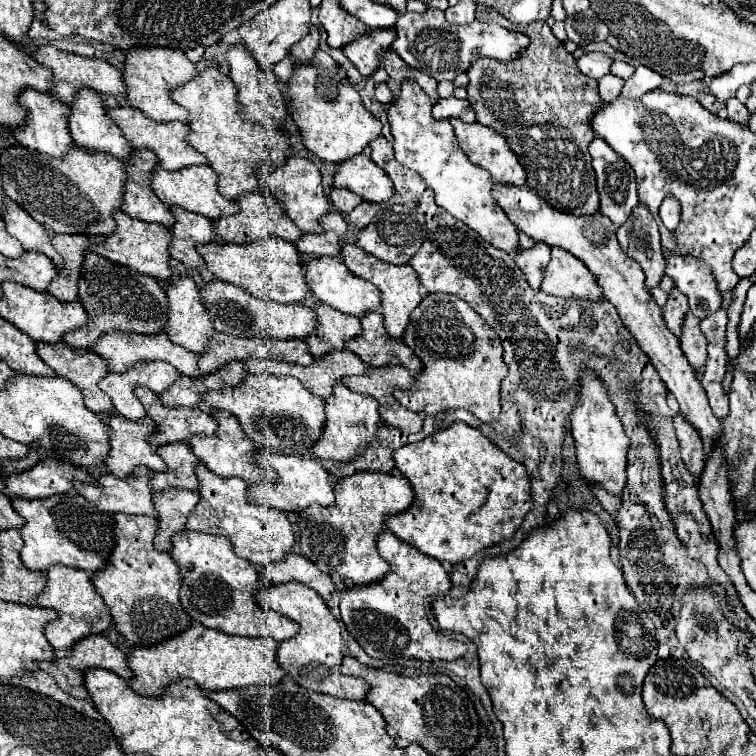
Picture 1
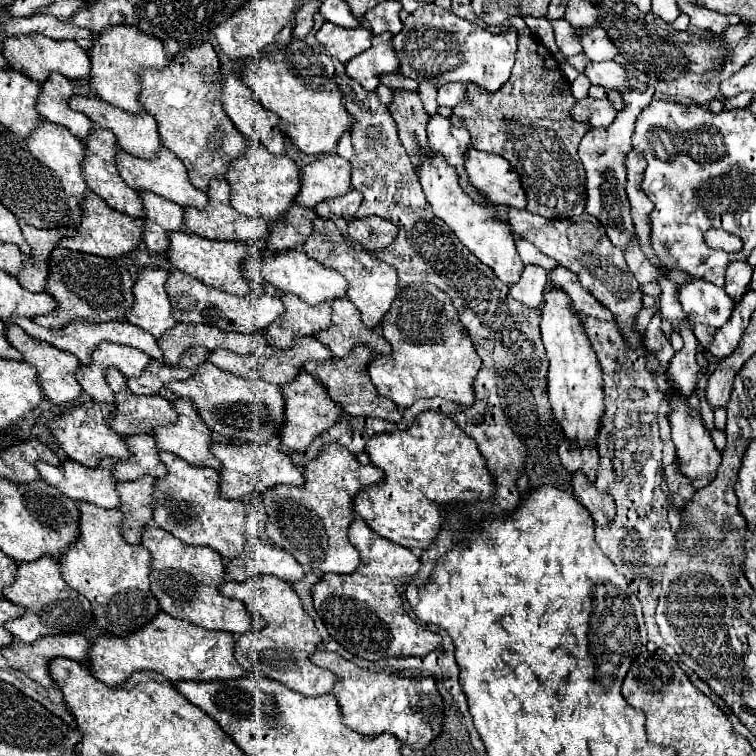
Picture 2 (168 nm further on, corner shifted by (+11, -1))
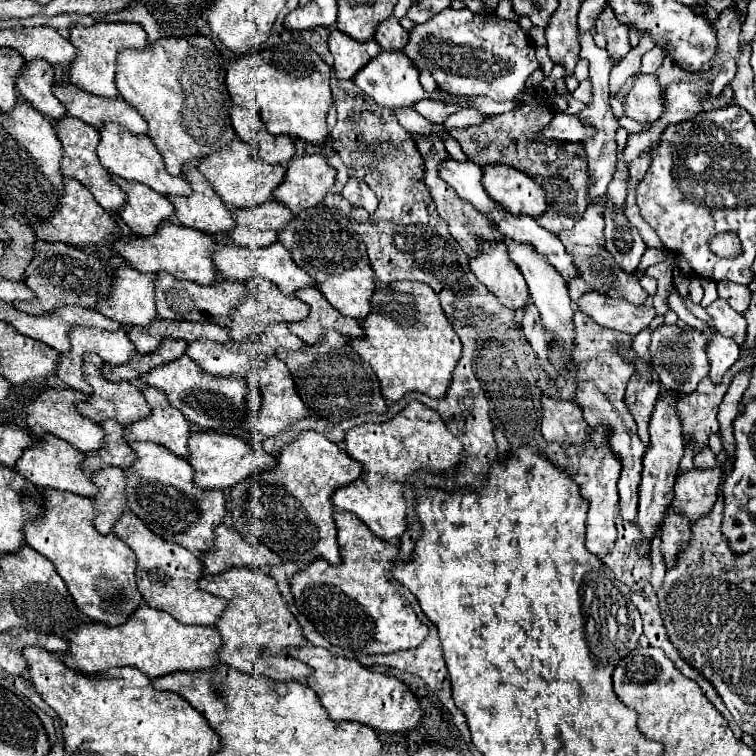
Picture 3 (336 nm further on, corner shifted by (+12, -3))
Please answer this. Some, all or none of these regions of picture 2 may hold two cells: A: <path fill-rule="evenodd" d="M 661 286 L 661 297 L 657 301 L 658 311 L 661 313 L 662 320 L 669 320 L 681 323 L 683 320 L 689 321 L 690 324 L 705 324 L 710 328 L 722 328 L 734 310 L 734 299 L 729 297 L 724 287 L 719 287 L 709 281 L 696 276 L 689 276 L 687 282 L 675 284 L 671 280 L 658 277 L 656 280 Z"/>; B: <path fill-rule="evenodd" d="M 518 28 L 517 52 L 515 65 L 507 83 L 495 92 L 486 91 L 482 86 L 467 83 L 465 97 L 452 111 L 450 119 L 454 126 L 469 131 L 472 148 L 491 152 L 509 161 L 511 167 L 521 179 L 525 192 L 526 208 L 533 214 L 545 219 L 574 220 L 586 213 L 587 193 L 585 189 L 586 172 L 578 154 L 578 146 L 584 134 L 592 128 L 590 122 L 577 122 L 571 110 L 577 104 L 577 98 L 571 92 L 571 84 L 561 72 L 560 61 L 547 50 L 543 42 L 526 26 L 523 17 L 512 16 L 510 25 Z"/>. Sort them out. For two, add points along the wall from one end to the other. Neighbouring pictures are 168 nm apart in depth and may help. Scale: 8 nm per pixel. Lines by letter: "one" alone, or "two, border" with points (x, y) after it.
A: two, border (676, 285), (676, 300), (681, 306), (686, 319)
B: one

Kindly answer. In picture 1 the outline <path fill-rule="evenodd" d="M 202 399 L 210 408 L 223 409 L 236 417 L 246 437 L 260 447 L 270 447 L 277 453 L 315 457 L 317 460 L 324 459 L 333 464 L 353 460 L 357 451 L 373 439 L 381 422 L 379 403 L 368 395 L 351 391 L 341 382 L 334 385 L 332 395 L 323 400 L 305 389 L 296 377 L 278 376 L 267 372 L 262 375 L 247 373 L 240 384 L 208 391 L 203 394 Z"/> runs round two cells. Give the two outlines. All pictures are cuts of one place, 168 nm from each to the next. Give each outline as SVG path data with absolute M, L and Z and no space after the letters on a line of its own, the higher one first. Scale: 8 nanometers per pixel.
M247 373L240 384L208 391L202 399L210 408L223 409L236 417L241 430L256 445L270 447L277 453L312 457L312 446L320 437L326 420L323 399L310 393L292 376Z
M341 382L334 385L332 395L323 400L326 420L320 437L311 449L312 457L328 460L333 464L353 460L357 451L373 439L380 425L379 403L368 395L356 393Z

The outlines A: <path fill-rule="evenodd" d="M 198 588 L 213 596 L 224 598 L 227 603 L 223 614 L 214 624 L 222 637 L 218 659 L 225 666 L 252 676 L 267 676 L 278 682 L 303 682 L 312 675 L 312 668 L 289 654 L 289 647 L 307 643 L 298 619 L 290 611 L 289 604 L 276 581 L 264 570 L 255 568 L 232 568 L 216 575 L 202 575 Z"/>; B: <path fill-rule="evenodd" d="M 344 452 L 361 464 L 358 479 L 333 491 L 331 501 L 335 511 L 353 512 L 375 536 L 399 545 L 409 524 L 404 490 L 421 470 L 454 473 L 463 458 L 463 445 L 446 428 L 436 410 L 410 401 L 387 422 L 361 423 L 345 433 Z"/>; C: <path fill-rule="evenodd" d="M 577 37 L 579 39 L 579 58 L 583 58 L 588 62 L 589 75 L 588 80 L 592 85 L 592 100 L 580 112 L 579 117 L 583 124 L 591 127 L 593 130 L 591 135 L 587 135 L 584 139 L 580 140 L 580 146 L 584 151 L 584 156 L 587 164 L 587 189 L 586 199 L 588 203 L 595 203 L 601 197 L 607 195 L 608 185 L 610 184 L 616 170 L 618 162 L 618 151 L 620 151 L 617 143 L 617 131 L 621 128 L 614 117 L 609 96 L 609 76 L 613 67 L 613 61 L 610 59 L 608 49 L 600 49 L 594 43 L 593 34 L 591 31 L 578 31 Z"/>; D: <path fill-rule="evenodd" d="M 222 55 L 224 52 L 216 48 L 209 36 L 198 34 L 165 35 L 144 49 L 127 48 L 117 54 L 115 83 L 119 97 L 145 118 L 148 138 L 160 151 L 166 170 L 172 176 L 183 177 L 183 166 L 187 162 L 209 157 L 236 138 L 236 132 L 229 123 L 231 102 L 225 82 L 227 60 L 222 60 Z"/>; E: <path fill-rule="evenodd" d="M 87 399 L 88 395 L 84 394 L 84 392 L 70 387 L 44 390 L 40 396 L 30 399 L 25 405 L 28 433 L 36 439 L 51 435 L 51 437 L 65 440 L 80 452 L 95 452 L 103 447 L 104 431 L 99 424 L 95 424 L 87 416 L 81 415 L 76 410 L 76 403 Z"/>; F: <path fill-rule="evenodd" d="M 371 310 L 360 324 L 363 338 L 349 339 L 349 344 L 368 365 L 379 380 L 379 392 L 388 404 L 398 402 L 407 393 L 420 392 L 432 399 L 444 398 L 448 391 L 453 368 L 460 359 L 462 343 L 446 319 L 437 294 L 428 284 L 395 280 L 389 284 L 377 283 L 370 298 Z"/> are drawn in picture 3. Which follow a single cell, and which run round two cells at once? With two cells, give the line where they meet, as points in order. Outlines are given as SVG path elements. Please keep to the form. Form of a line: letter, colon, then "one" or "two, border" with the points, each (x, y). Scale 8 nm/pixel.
A: one
B: one
C: one
D: one
E: one
F: one

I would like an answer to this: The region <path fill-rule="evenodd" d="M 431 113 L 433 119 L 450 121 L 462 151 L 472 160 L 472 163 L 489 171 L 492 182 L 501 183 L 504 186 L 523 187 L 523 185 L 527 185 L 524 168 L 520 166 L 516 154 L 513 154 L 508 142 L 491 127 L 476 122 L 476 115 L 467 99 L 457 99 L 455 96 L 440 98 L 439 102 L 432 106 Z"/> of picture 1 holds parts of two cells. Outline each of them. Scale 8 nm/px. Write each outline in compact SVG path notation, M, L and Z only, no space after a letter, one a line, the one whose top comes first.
M455 96L440 98L439 102L432 106L433 119L450 120L460 119L463 123L476 122L476 115L467 99L457 99Z
M456 118L449 121L454 128L462 151L472 160L472 163L489 171L489 175L492 176L492 182L501 183L504 186L523 187L523 185L527 185L524 168L520 166L516 154L513 154L512 149L508 146L508 142L504 140L502 135L497 134L491 127L480 125L477 122L471 124L463 123L460 119Z

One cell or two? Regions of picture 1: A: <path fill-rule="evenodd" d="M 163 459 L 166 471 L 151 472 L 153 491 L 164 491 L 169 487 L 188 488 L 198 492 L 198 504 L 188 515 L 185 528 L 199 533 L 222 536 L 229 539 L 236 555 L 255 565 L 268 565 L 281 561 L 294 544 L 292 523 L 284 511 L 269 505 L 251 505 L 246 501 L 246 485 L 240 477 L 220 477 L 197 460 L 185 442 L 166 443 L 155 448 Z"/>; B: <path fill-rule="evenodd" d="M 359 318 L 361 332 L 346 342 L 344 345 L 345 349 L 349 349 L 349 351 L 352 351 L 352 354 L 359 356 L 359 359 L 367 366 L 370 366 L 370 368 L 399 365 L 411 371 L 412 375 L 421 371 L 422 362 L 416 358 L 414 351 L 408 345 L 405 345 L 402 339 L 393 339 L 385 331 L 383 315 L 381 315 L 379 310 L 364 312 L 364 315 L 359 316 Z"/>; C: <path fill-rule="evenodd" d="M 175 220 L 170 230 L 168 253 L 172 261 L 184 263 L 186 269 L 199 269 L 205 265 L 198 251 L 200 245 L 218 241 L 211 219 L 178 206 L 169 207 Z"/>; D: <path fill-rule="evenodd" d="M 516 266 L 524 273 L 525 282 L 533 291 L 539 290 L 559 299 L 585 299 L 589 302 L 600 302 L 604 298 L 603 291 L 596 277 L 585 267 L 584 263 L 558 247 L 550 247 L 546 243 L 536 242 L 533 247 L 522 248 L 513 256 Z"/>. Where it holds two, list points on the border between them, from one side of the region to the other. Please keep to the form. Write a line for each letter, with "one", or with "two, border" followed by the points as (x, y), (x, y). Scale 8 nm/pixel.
A: two, border (198, 461), (194, 466), (198, 485), (197, 491)
B: one
C: one
D: two, border (551, 248), (545, 269), (540, 289)

